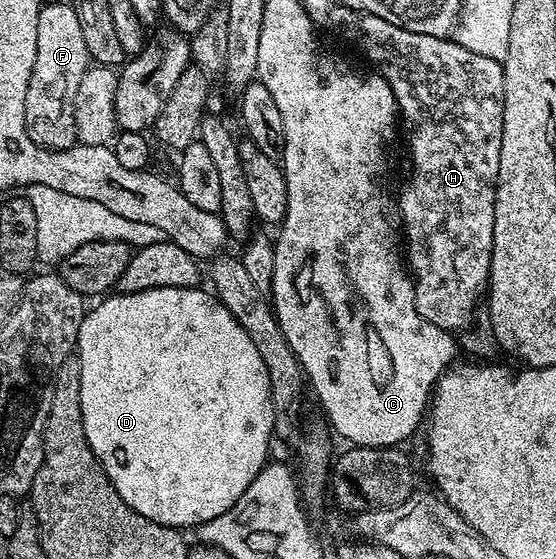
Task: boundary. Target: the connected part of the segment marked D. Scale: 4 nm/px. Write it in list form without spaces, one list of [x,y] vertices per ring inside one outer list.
[[[204,288],[148,289],[138,293],[117,293],[98,300],[97,306],[90,308],[81,321],[77,332],[77,343],[80,348],[81,363],[81,410],[83,411],[83,427],[87,435],[87,443],[97,457],[97,462],[105,468],[105,474],[111,479],[115,491],[139,515],[147,515],[160,525],[174,527],[196,527],[204,521],[223,515],[251,487],[251,479],[259,475],[259,471],[267,464],[265,456],[269,453],[269,440],[275,437],[275,410],[271,383],[267,375],[267,367],[259,351],[255,351],[255,343],[251,343],[251,335],[239,327],[235,315],[227,311],[212,292]]]

